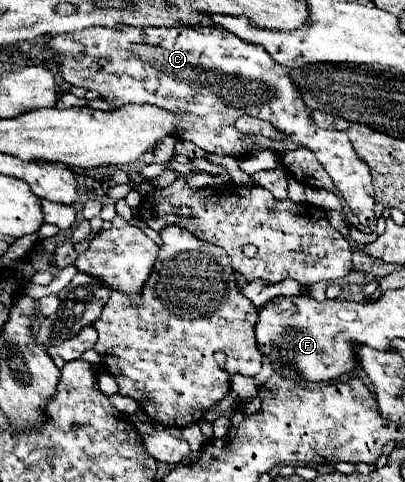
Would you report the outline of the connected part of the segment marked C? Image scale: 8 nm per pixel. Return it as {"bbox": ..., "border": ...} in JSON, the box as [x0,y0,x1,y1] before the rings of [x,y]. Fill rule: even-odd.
{"bbox":[52,24,374,226],"border":[[[116,24],[114,28],[84,28],[80,32],[62,34],[52,38],[52,50],[60,64],[60,74],[66,82],[74,86],[82,86],[86,90],[96,90],[110,106],[118,108],[130,102],[136,104],[156,104],[176,114],[188,114],[186,134],[178,136],[180,140],[190,140],[206,152],[228,154],[228,156],[244,156],[254,148],[270,148],[278,152],[294,150],[296,146],[310,148],[318,162],[328,170],[334,186],[344,194],[342,198],[348,202],[352,212],[358,216],[360,224],[368,226],[374,220],[374,188],[372,174],[368,164],[356,154],[348,136],[344,132],[320,130],[310,120],[310,108],[304,104],[300,92],[288,76],[288,68],[282,68],[278,62],[268,58],[266,50],[260,46],[252,46],[240,40],[236,34],[222,28],[208,26],[174,26],[174,28],[134,28],[126,24]],[[254,114],[262,120],[272,122],[280,132],[288,134],[288,140],[274,142],[264,136],[242,134],[234,122],[244,116]]]}

